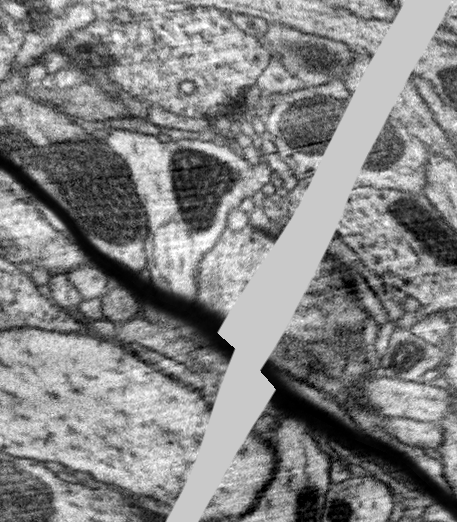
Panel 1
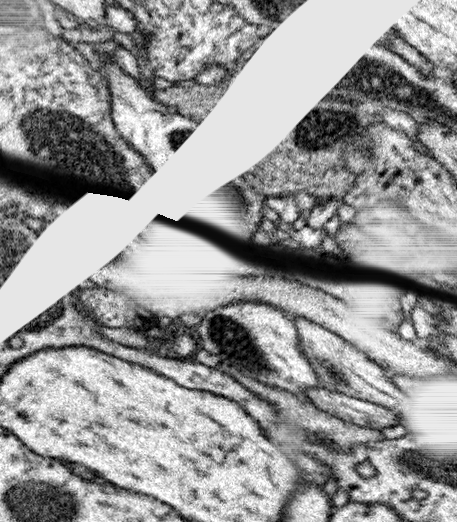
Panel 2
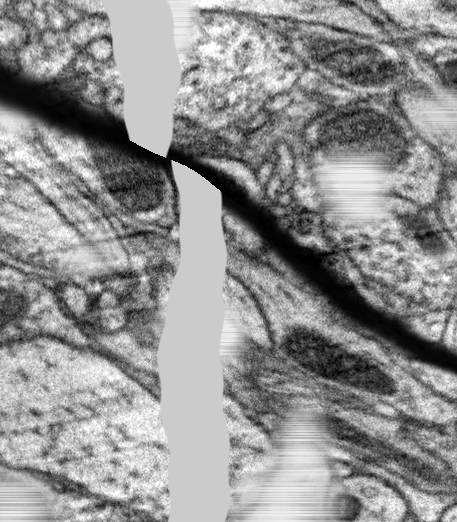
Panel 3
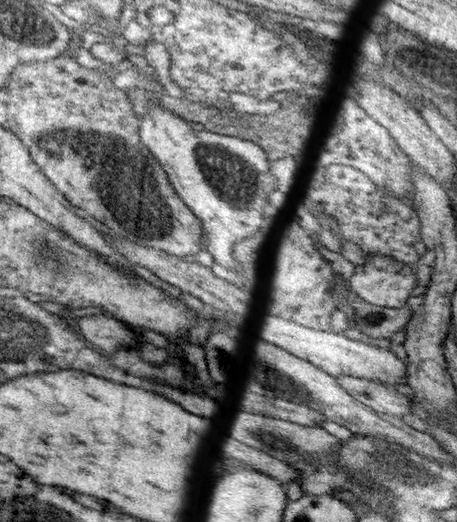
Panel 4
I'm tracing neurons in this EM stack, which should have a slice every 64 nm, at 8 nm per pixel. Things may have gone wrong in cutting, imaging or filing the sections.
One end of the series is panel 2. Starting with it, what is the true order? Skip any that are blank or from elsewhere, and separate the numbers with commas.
2, 4, 3, 1

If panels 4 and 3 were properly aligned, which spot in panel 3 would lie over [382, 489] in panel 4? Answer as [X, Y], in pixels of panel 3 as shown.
[432, 476]

